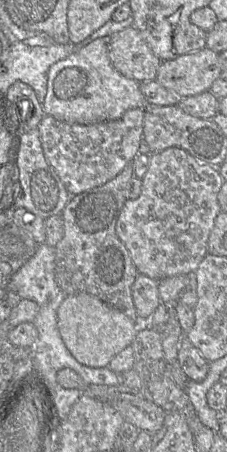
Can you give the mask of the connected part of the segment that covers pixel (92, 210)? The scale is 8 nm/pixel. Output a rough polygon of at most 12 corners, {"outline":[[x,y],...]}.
{"outline":[[133,163],[71,196],[55,280],[134,323],[139,274],[116,233]]}

